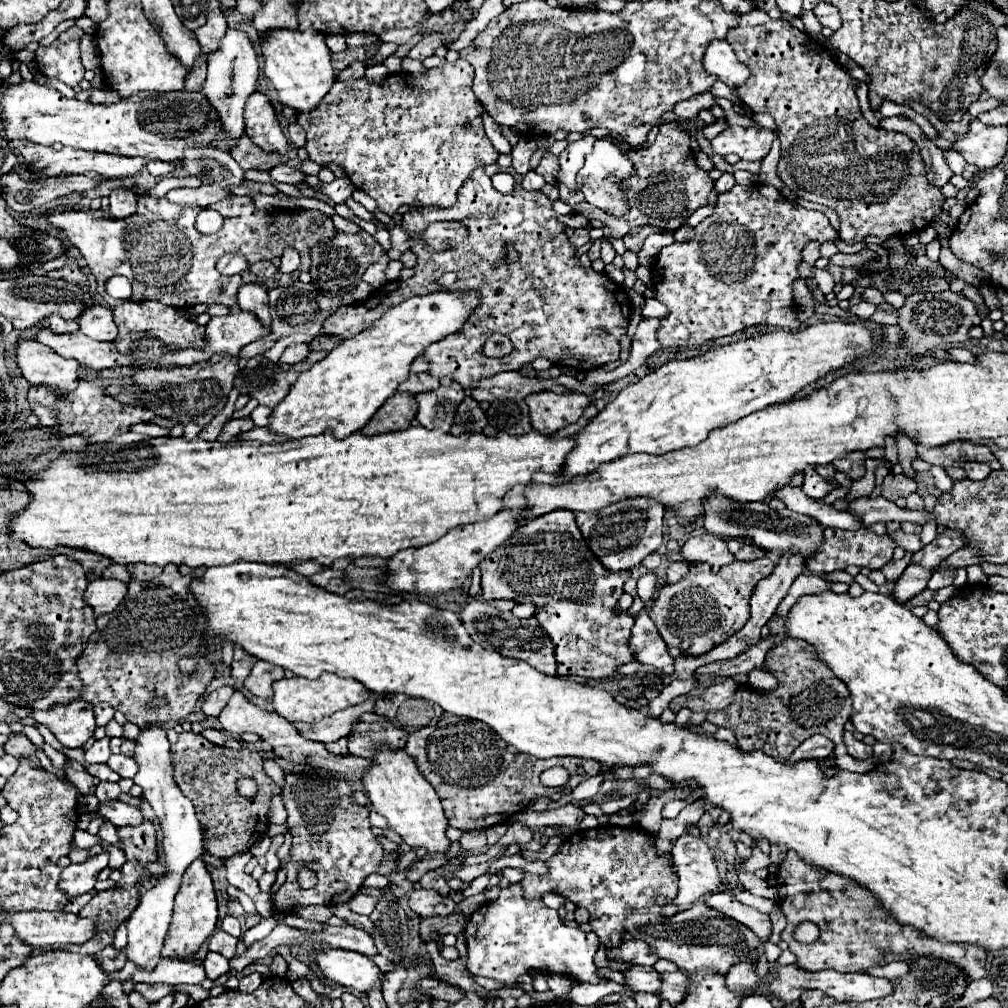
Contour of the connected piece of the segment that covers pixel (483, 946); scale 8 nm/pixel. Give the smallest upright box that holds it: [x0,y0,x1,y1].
[464,884,602,984]

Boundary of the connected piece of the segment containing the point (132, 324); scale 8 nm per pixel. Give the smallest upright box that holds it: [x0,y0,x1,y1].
[114,302,206,354]

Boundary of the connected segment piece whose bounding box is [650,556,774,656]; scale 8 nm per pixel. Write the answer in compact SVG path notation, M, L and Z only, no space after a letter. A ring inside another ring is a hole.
M760 558L752 562L734 560L722 566L716 574L706 562L690 562L686 576L676 584L664 584L650 608L650 618L654 620L662 640L668 646L676 646L690 656L700 656L726 642L738 628L742 628L750 616L750 596L754 586L766 578L774 568L770 558Z

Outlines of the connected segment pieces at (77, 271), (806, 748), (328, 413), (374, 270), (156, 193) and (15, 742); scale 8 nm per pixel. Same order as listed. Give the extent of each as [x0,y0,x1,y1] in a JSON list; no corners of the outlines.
[[48,266,86,282],[786,734,834,762],[270,290,480,438],[362,254,390,288],[150,178,202,198],[4,734,42,768]]

